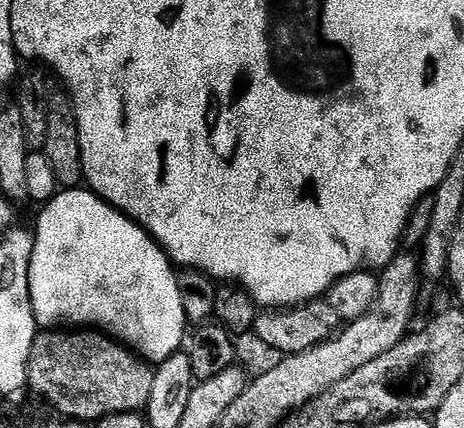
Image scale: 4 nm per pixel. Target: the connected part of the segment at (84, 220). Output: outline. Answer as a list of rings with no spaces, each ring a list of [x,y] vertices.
[[[65,187],[55,194],[50,201],[44,202],[41,218],[37,221],[37,229],[33,233],[33,254],[29,264],[29,298],[33,304],[33,314],[38,326],[45,331],[53,331],[58,327],[88,327],[100,331],[115,341],[120,341],[127,349],[132,349],[139,357],[150,363],[160,363],[178,353],[187,341],[187,322],[183,311],[183,295],[179,291],[175,266],[156,241],[118,209],[102,201],[96,193],[85,187]]]

